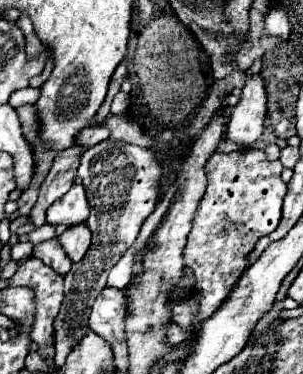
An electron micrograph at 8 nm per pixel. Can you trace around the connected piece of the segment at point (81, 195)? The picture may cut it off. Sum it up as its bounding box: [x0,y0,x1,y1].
[46,184,90,226]

